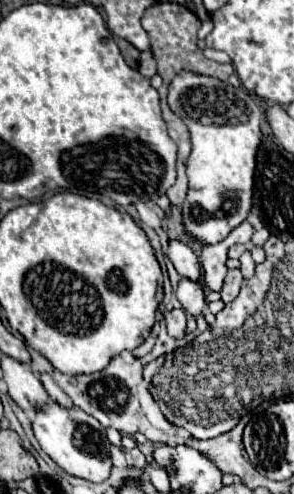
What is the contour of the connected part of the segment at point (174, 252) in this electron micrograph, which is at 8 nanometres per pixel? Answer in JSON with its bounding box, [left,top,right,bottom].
[167,240,201,282]

